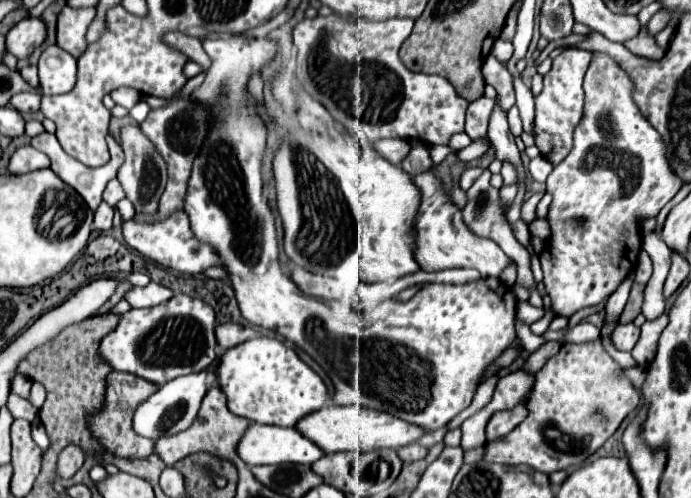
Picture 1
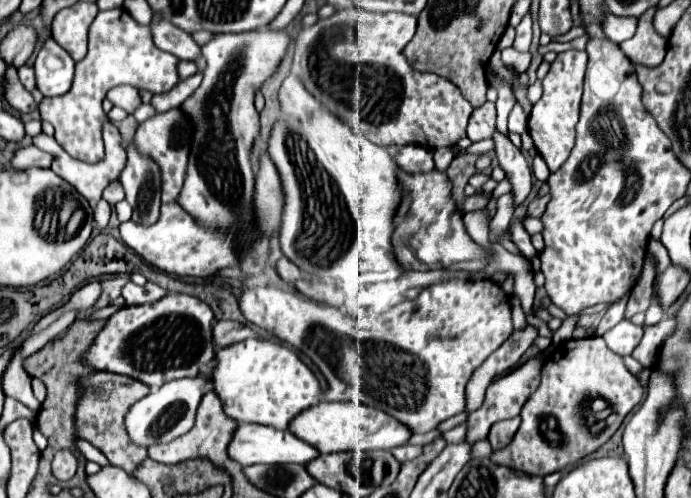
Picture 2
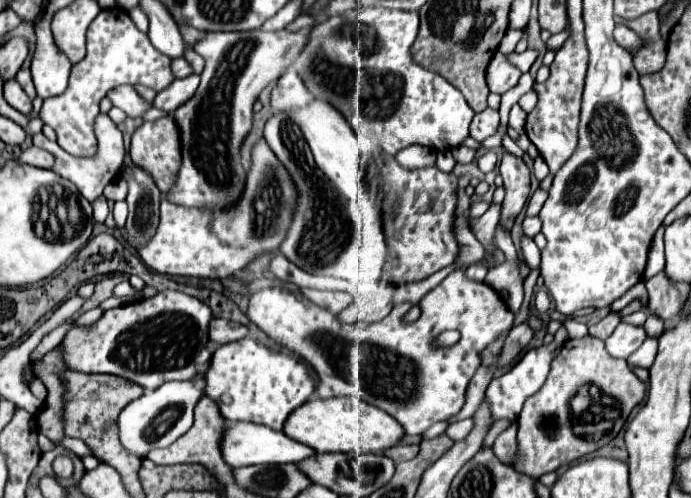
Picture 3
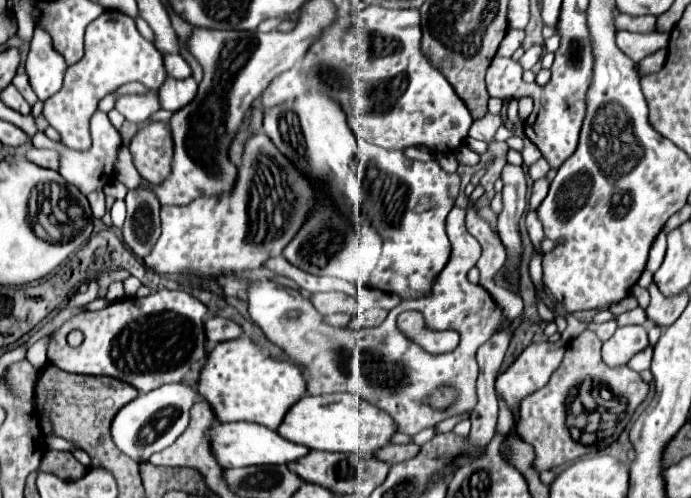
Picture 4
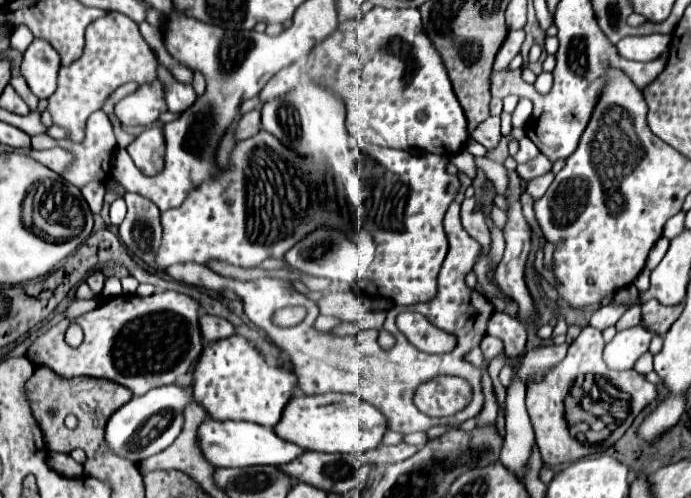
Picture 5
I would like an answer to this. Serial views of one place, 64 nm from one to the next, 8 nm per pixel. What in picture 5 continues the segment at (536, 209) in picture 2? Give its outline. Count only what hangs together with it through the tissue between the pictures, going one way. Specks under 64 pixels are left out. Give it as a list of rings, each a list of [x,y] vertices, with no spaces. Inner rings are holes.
[[[548,172],[548,174],[544,174],[544,176],[538,176],[538,178],[530,180],[530,182],[526,182],[524,190],[526,190],[534,200],[538,200],[538,196],[542,196],[542,194],[546,192],[546,188],[550,186],[552,178],[554,178],[554,174],[552,174],[552,172]]]

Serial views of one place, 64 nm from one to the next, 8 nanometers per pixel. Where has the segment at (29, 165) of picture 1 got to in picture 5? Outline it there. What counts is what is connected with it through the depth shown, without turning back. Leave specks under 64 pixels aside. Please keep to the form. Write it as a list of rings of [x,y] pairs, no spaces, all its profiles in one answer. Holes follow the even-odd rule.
[[[50,148],[50,150],[30,150],[28,156],[32,156],[34,160],[38,160],[40,164],[48,166],[50,170],[62,174],[72,162],[74,162],[74,156],[72,152],[64,150],[64,148]]]

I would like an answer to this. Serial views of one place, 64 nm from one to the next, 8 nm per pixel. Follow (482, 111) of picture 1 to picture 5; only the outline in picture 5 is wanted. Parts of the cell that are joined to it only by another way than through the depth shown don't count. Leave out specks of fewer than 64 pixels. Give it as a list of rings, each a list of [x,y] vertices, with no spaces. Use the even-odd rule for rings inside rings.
[[[490,116],[478,128],[472,132],[472,138],[486,146],[486,150],[492,150],[498,146],[502,134],[500,134],[500,116]]]

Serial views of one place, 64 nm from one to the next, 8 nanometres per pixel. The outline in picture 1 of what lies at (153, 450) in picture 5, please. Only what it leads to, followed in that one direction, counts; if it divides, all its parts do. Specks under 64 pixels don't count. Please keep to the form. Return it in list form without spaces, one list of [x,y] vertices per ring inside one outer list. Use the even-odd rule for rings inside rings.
[[[196,372],[196,374],[180,376],[176,380],[170,380],[164,386],[160,386],[148,400],[138,404],[134,418],[132,418],[134,432],[138,436],[158,440],[160,436],[174,436],[182,430],[186,430],[194,422],[198,408],[200,408],[200,402],[208,390],[206,388],[206,376],[208,376],[208,372]]]

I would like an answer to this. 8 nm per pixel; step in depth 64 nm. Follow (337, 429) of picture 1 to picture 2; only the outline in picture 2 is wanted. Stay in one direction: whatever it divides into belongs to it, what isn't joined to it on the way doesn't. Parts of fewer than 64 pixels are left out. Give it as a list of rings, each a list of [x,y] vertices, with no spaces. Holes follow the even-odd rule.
[[[318,402],[314,408],[306,408],[292,420],[288,426],[290,432],[296,432],[300,440],[308,440],[320,454],[332,452],[372,452],[372,450],[392,450],[408,442],[410,432],[396,418],[388,416],[382,410],[366,406],[362,402]]]

